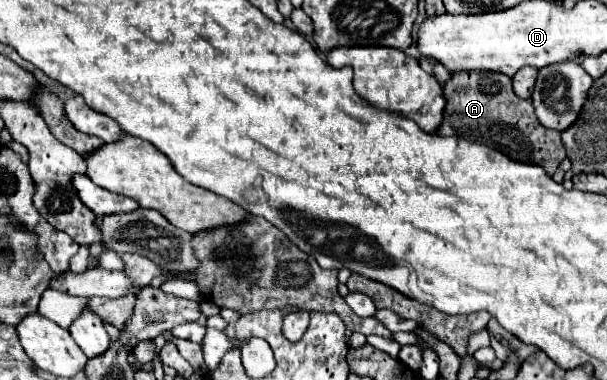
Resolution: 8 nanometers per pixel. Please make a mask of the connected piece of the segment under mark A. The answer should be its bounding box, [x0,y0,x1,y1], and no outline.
[439,71,565,175]

